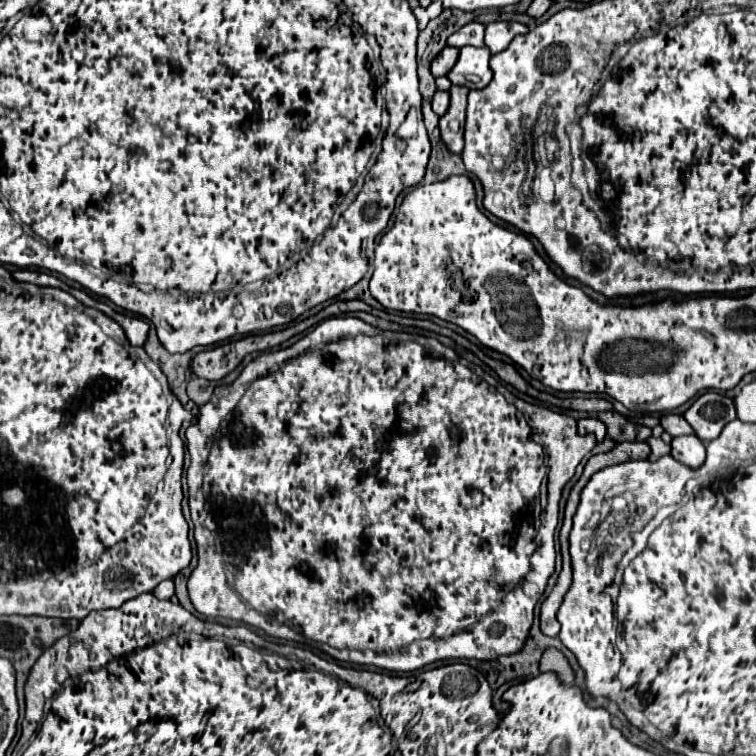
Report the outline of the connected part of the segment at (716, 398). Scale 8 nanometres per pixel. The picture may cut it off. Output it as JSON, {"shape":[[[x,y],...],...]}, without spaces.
{"shape":[[[705,392],[689,406],[683,418],[691,424],[697,438],[707,444],[723,430],[725,424],[729,424],[737,416],[731,398],[717,392]]]}

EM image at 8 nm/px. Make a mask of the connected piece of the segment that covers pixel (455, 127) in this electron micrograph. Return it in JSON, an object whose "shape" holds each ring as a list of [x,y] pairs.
{"shape":[[[451,86],[451,106],[445,116],[439,120],[441,138],[449,146],[451,152],[461,154],[463,150],[463,124],[465,124],[465,108],[467,108],[467,94],[469,88]]]}

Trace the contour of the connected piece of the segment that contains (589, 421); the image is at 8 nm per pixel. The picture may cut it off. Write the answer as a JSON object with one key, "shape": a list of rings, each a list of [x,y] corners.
{"shape":[[[583,418],[583,420],[579,420],[579,434],[595,434],[595,438],[597,438],[597,442],[603,442],[603,438],[605,438],[605,432],[607,432],[607,428],[605,428],[605,424],[601,424],[601,420],[597,420],[597,418]]]}

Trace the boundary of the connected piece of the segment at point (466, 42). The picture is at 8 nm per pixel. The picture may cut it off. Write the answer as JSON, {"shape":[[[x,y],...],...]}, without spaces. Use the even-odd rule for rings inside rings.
{"shape":[[[469,22],[467,26],[463,26],[455,34],[451,34],[447,44],[455,46],[455,48],[463,48],[463,46],[477,46],[477,48],[481,48],[483,46],[483,32],[485,32],[483,24]]]}

